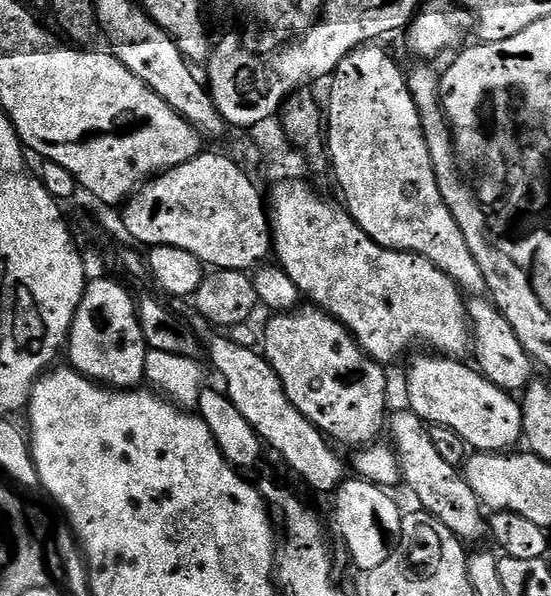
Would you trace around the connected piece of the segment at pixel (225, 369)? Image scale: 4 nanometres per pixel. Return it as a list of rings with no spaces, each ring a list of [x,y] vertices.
[[[219,335],[207,341],[207,357],[211,365],[223,376],[227,398],[245,415],[247,422],[268,446],[271,445],[283,456],[283,461],[303,481],[308,481],[319,493],[334,494],[348,476],[343,461],[334,453],[332,442],[309,419],[305,419],[289,403],[281,381],[273,371],[262,352],[250,349],[247,345],[238,345],[234,336]]]

